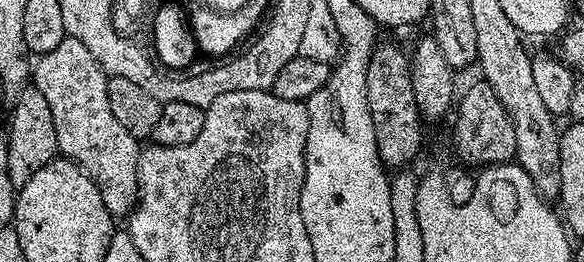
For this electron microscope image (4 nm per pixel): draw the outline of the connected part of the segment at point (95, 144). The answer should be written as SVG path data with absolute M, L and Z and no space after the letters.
M68 36L49 54L38 57L33 64L33 87L45 94L49 110L53 110L53 126L57 126L60 157L72 160L101 190L101 202L113 218L130 217L139 198L140 141L109 110L108 75L97 58L77 38Z

